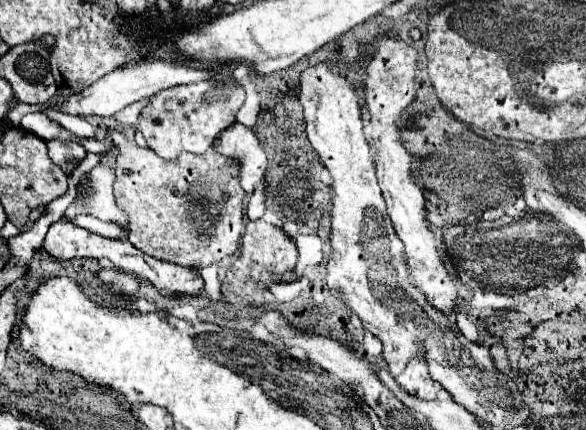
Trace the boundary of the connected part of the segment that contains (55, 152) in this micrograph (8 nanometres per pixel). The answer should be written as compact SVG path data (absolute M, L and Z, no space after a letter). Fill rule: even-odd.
M51 140L51 142L47 142L47 148L49 148L49 158L55 160L65 172L69 172L69 166L65 164L67 158L71 158L71 156L77 160L85 158L85 148L81 144L75 144L75 142Z

